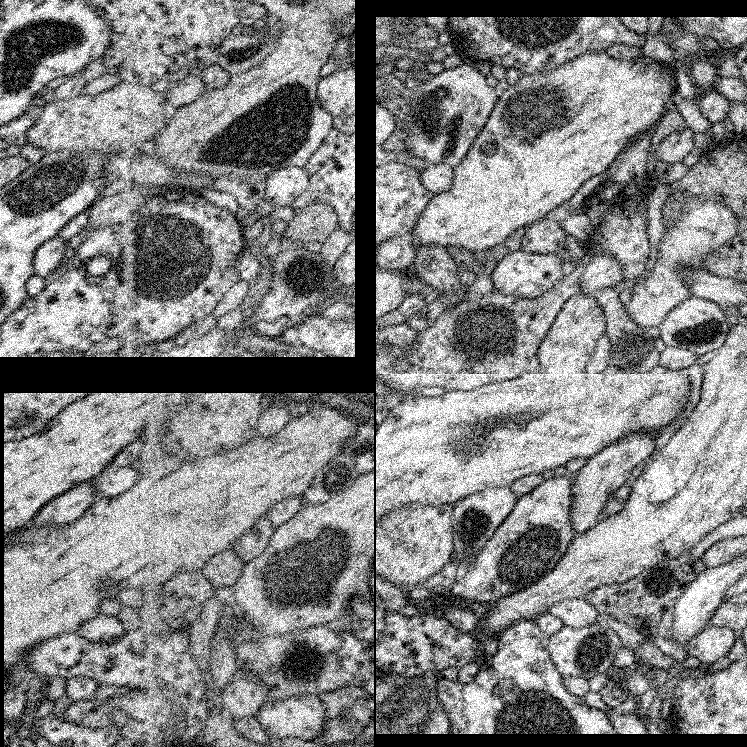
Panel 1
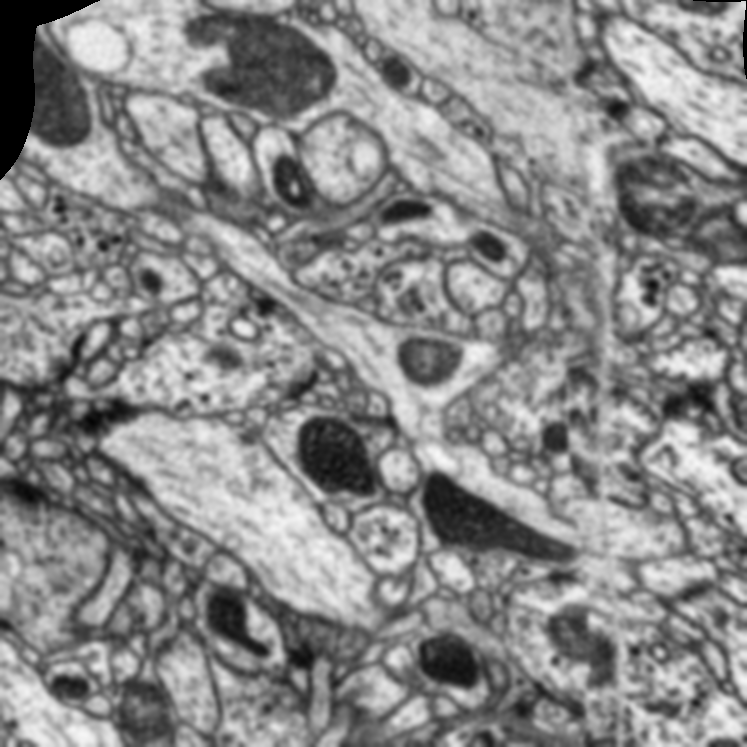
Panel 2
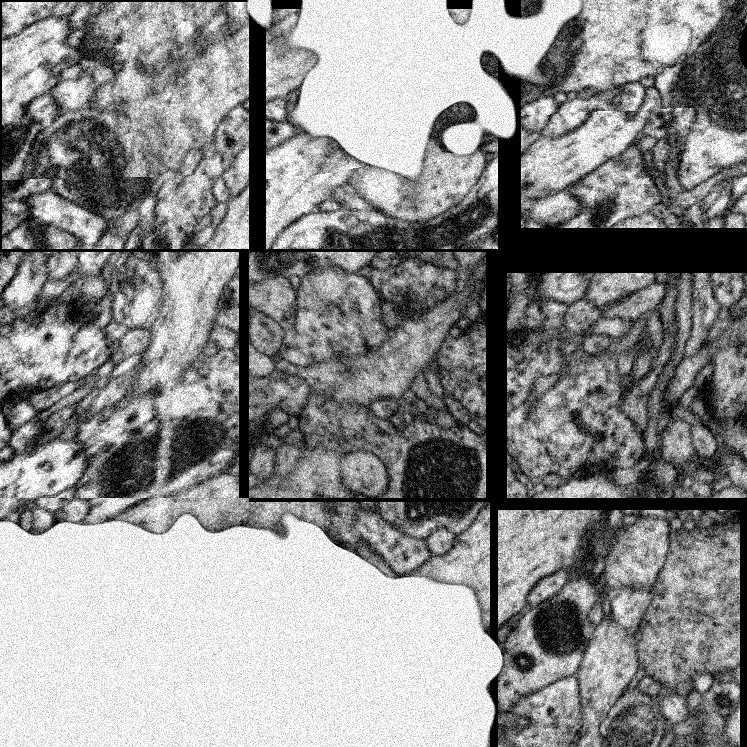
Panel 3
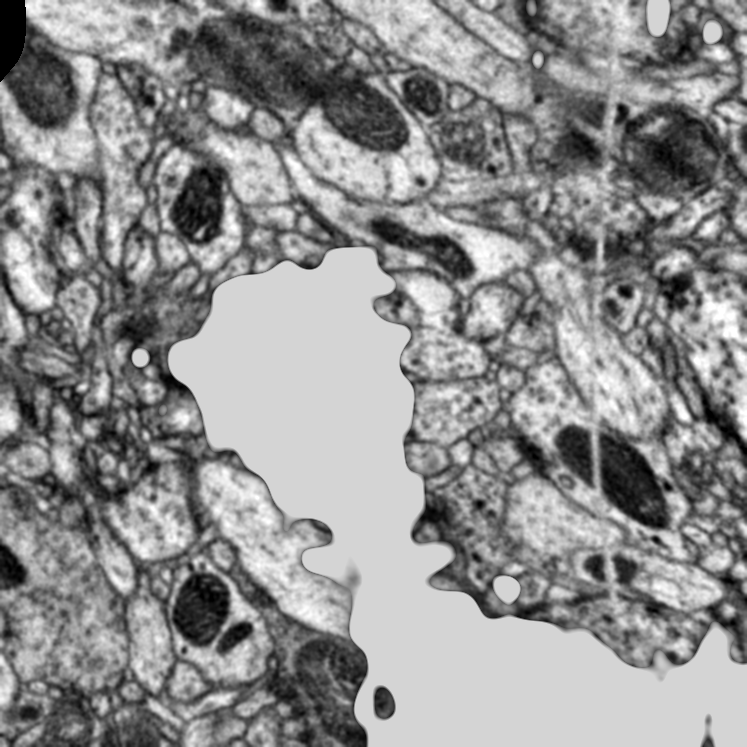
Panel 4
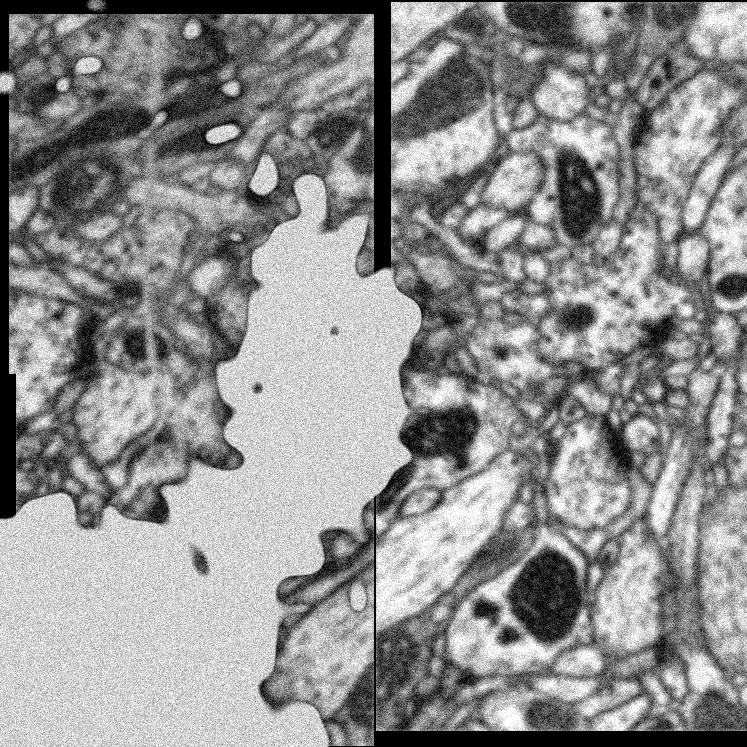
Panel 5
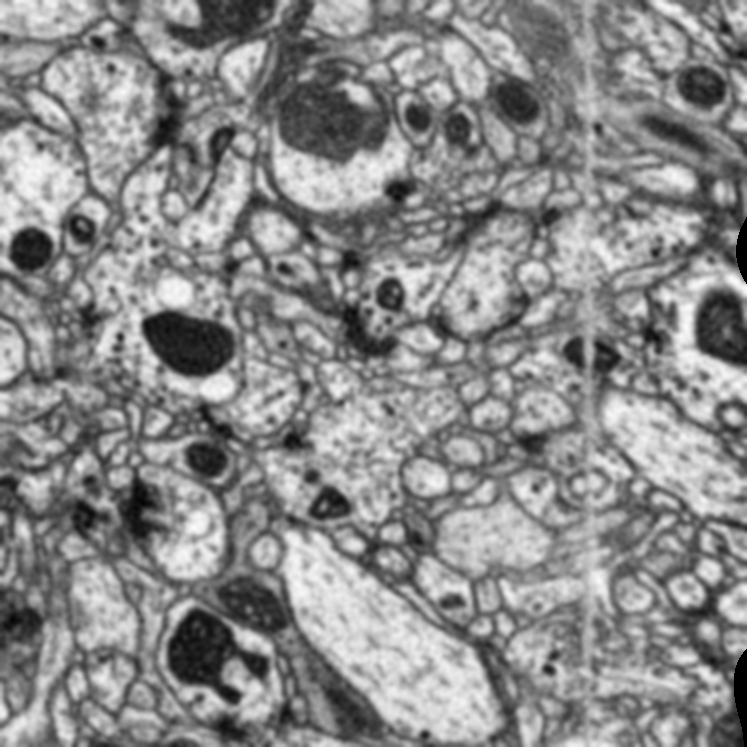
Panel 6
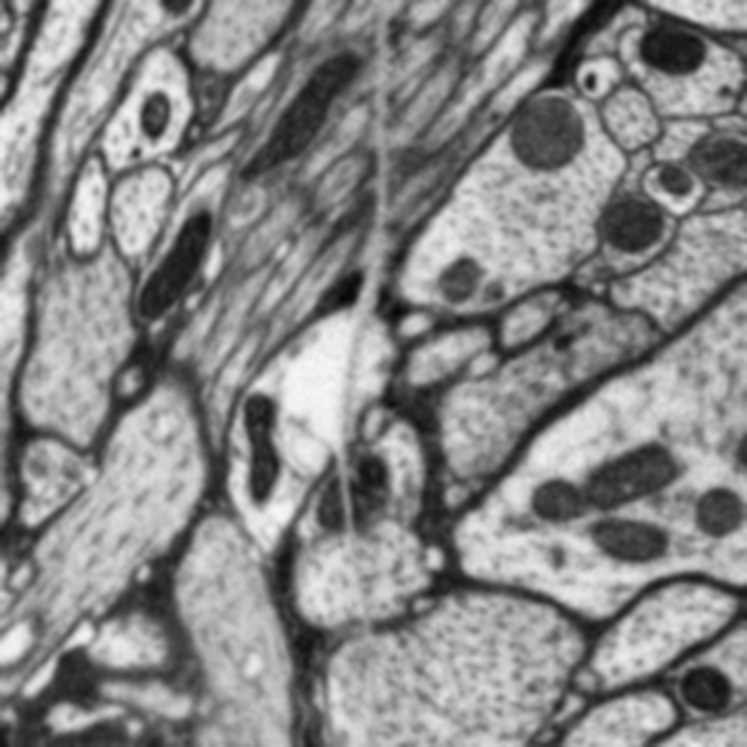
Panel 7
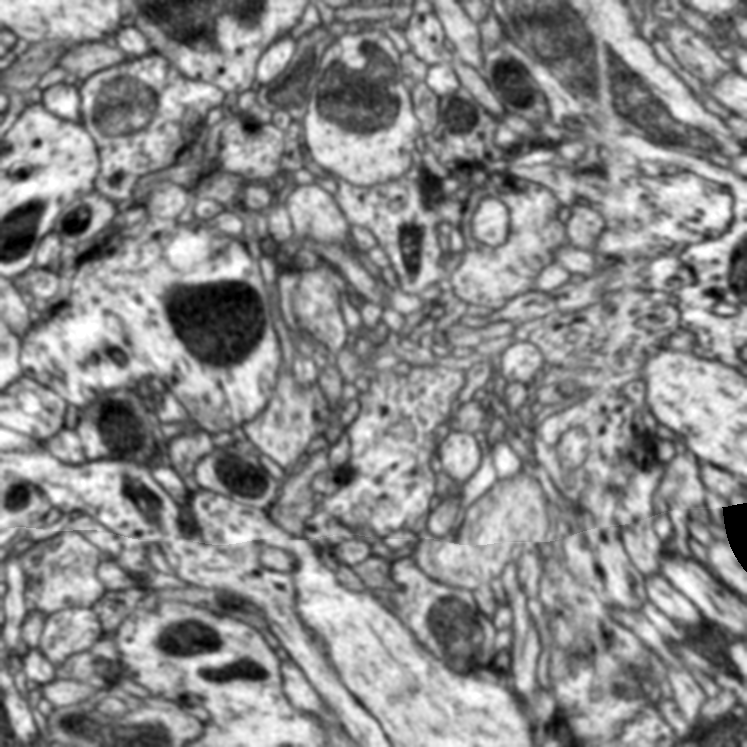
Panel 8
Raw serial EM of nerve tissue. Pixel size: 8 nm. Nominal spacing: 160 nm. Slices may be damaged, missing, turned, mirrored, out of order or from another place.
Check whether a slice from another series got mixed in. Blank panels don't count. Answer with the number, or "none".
7

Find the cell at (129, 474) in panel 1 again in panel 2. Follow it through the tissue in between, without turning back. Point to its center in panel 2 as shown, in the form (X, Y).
(645, 125)

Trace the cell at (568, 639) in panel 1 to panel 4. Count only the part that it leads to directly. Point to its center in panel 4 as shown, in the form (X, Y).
(167, 251)

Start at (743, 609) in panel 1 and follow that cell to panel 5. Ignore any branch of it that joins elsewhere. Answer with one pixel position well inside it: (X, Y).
(596, 316)

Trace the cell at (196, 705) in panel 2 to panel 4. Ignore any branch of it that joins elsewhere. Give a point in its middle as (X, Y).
(149, 650)

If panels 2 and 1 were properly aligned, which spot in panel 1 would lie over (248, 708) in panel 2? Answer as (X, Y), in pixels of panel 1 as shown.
(521, 341)

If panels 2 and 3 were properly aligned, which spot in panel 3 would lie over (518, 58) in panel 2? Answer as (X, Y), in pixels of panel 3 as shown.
(172, 47)

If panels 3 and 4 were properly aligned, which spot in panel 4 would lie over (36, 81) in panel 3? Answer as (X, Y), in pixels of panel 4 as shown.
(717, 78)

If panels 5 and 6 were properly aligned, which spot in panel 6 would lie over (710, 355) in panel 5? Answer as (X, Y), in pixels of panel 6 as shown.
(59, 339)

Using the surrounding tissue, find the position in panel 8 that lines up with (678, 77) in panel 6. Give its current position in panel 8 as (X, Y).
(697, 81)

